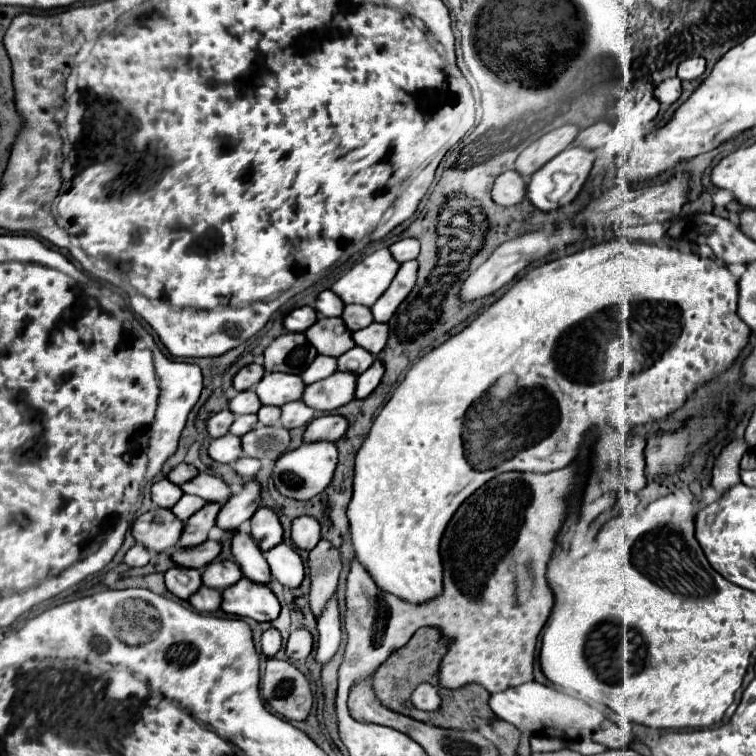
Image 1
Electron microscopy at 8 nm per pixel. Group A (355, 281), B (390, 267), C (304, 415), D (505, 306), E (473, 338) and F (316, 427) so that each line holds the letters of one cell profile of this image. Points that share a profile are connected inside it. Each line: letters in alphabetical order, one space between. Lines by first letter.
A B
C
D E
F

